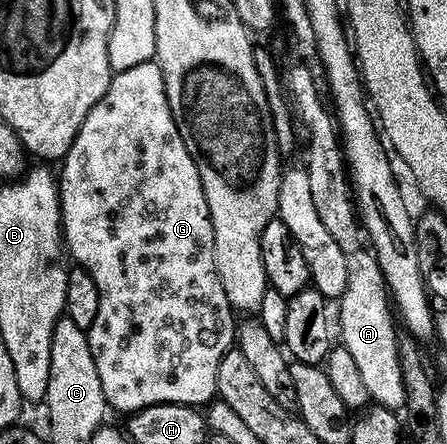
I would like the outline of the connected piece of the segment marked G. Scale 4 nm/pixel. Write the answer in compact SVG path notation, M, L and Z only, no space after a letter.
M152 60L142 62L138 66L130 66L130 70L122 70L113 75L108 83L106 94L86 114L70 150L62 161L64 169L58 172L60 190L60 222L62 240L66 252L72 256L77 265L85 268L94 278L94 286L98 286L98 318L87 328L90 354L94 354L94 366L98 366L98 379L102 382L104 403L109 409L117 408L123 414L131 414L146 406L155 404L190 404L207 406L217 399L216 383L218 382L218 362L233 347L237 321L232 321L234 309L226 298L226 290L222 290L222 282L218 278L218 270L214 266L214 226L210 218L210 210L206 206L206 194L202 190L202 182L198 174L198 166L186 150L186 142L182 142L178 126L172 117L170 102L166 98L162 70Z

